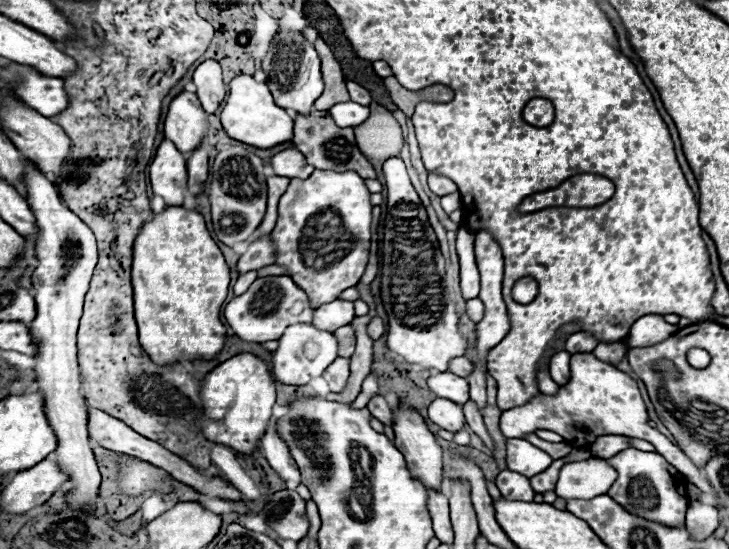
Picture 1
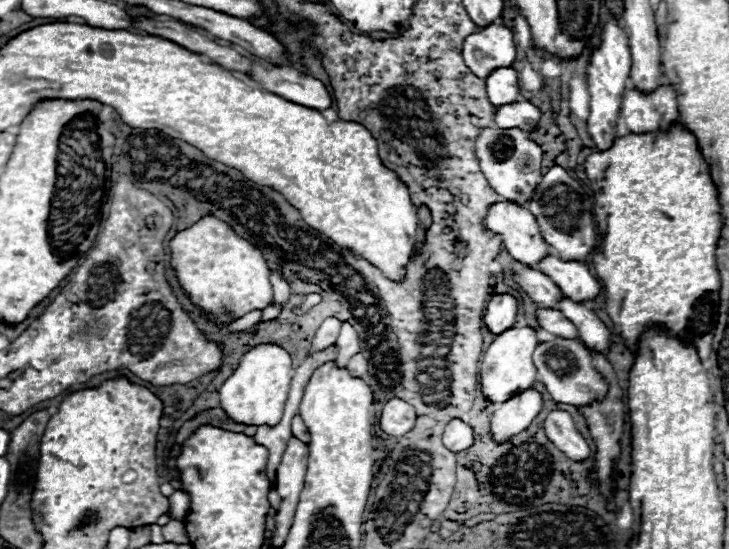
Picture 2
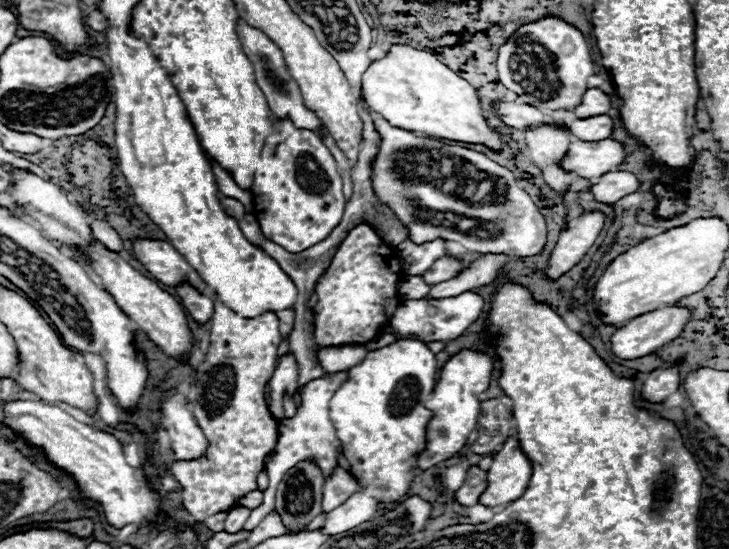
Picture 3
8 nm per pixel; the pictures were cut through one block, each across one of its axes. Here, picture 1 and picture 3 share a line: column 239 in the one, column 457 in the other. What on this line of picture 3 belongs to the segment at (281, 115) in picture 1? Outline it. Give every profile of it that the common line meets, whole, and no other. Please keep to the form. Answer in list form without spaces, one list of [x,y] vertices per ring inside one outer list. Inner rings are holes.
[[[392,44],[388,54],[374,60],[362,74],[362,98],[372,112],[384,116],[392,126],[458,142],[480,142],[492,150],[500,148],[500,136],[488,128],[480,114],[476,90],[430,52]]]

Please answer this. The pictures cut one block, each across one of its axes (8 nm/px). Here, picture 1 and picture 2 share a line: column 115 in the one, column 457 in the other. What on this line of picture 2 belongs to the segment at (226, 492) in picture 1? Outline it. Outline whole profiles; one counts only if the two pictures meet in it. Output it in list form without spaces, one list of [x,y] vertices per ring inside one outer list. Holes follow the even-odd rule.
[[[454,418],[446,424],[444,434],[442,434],[442,442],[452,452],[460,452],[460,450],[470,448],[470,444],[474,442],[474,432],[466,422],[462,422],[460,418]]]

